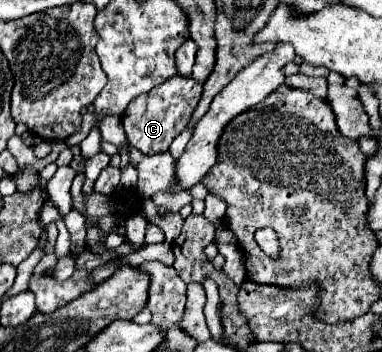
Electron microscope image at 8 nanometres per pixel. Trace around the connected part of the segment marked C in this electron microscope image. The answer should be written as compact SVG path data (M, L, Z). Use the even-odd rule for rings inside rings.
M176 75L168 79L166 83L148 91L146 95L140 95L138 99L134 99L126 107L126 113L122 117L128 143L140 149L144 155L168 151L174 137L186 129L190 115L194 113L194 107L198 105L198 95L202 95L202 85L196 79L182 79Z

